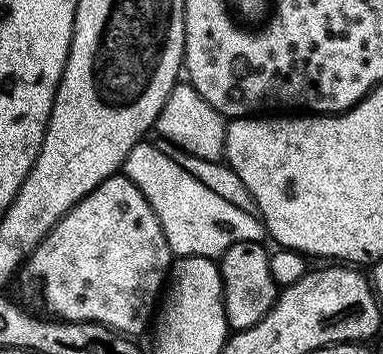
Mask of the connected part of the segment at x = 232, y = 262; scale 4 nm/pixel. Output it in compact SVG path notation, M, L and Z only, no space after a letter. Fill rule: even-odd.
M237 242L225 250L218 261L223 283L223 305L228 329L244 332L249 326L257 326L268 310L275 305L281 288L270 272L270 255L260 242Z

